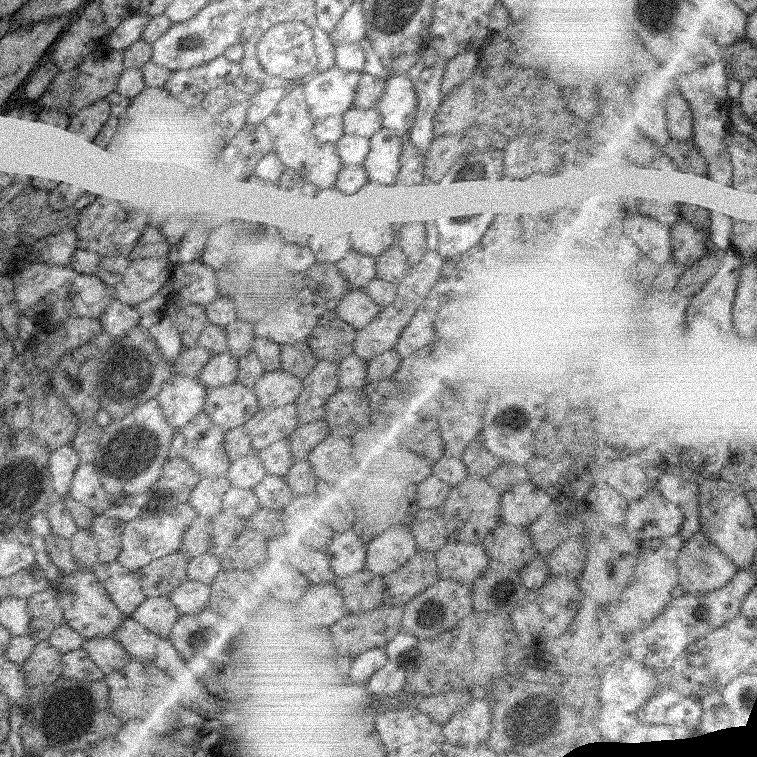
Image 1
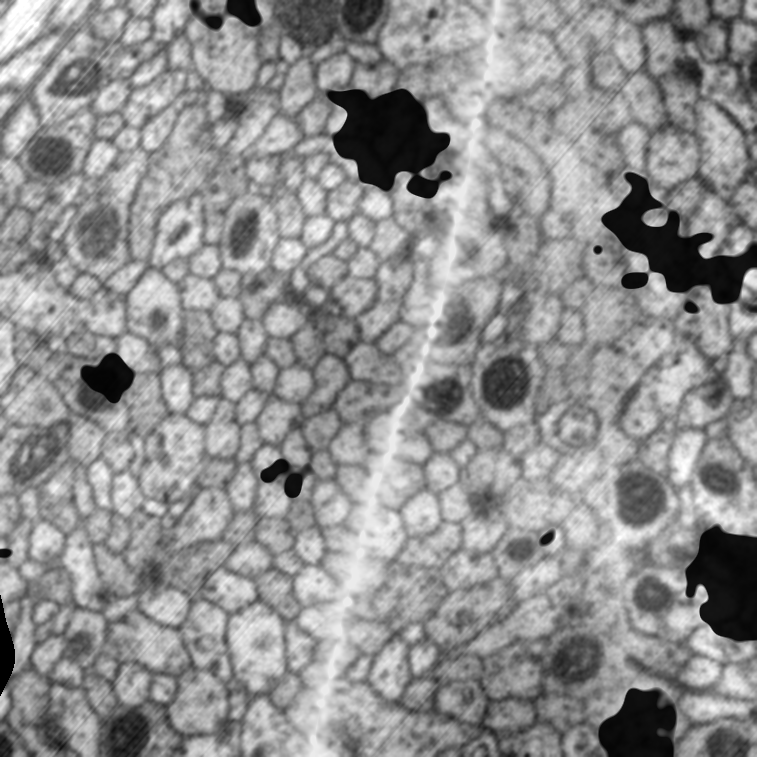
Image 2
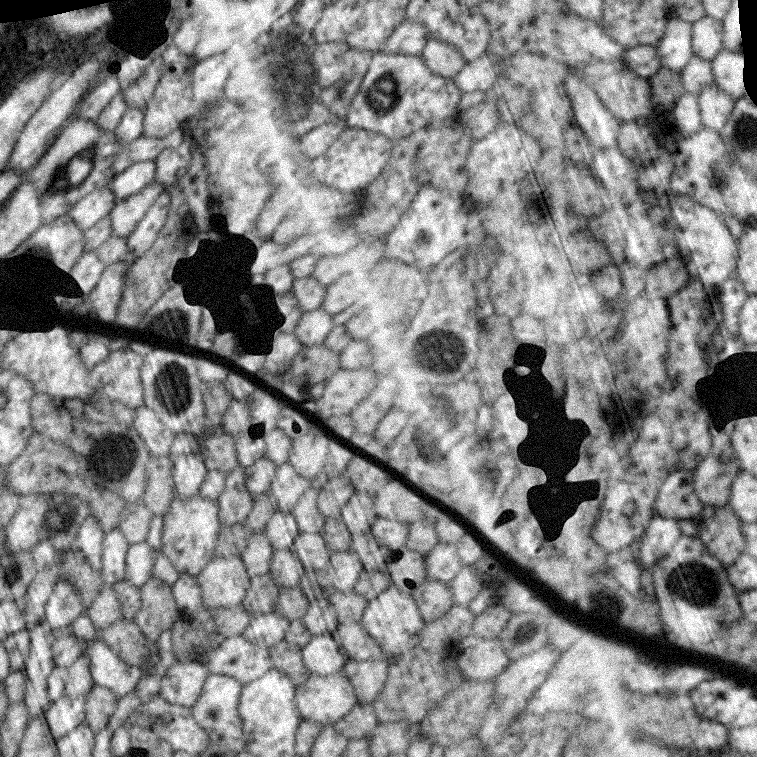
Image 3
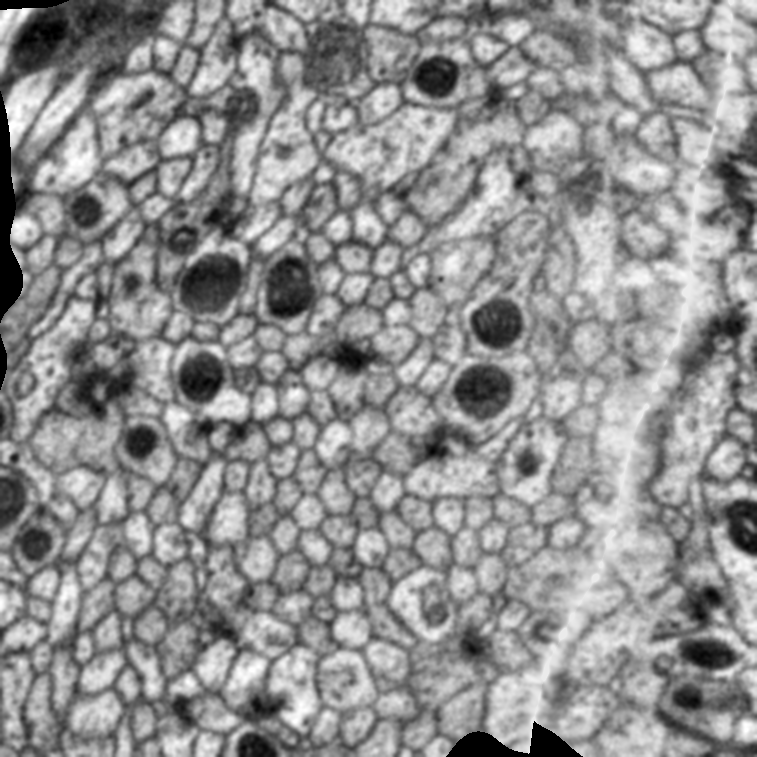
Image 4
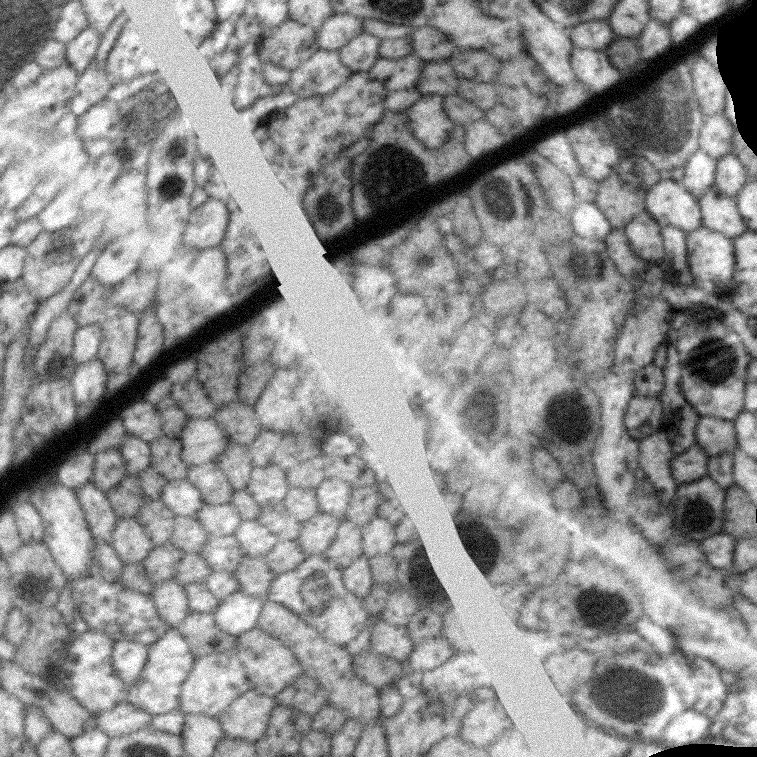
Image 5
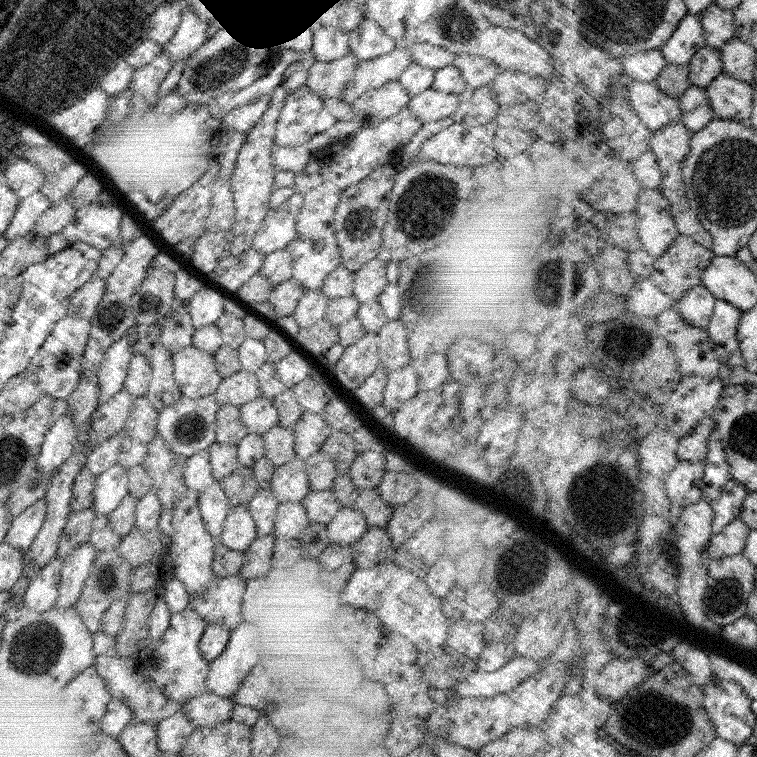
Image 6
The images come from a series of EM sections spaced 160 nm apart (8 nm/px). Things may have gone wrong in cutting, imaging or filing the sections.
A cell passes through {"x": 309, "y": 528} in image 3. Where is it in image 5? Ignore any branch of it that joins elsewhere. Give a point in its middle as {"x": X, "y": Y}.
{"x": 211, "y": 481}

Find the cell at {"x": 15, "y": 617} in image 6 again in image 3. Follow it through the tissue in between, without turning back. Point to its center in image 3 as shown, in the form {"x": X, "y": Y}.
{"x": 77, "y": 747}

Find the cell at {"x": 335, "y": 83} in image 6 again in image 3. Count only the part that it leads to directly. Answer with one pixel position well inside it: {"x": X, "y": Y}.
{"x": 340, "y": 69}

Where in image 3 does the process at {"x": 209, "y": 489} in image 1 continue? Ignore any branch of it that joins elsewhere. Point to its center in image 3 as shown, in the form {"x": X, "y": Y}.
{"x": 258, "y": 557}

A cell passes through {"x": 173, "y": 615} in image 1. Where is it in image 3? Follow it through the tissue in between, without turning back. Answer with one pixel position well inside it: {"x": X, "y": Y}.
{"x": 217, "y": 712}

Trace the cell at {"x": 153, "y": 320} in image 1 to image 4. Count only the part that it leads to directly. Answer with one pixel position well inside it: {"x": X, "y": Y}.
{"x": 193, "y": 512}

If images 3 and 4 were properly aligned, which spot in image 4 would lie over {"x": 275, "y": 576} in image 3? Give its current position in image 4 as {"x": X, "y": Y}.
{"x": 297, "y": 557}

